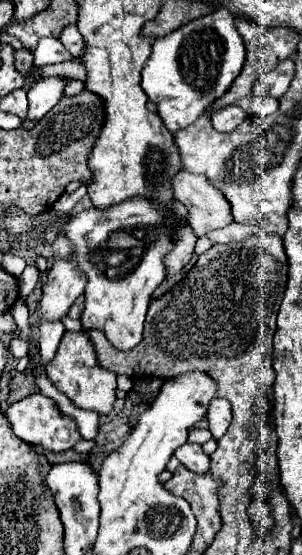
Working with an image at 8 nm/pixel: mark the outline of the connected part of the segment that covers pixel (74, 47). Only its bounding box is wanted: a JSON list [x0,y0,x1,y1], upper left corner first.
[62,24,86,56]

